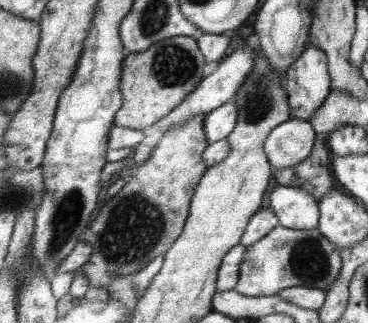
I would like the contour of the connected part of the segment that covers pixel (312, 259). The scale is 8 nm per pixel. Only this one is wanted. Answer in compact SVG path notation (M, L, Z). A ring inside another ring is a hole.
M277 224L265 237L246 246L234 290L247 297L272 296L285 288L305 285L327 291L338 278L340 252L318 228L293 230Z

